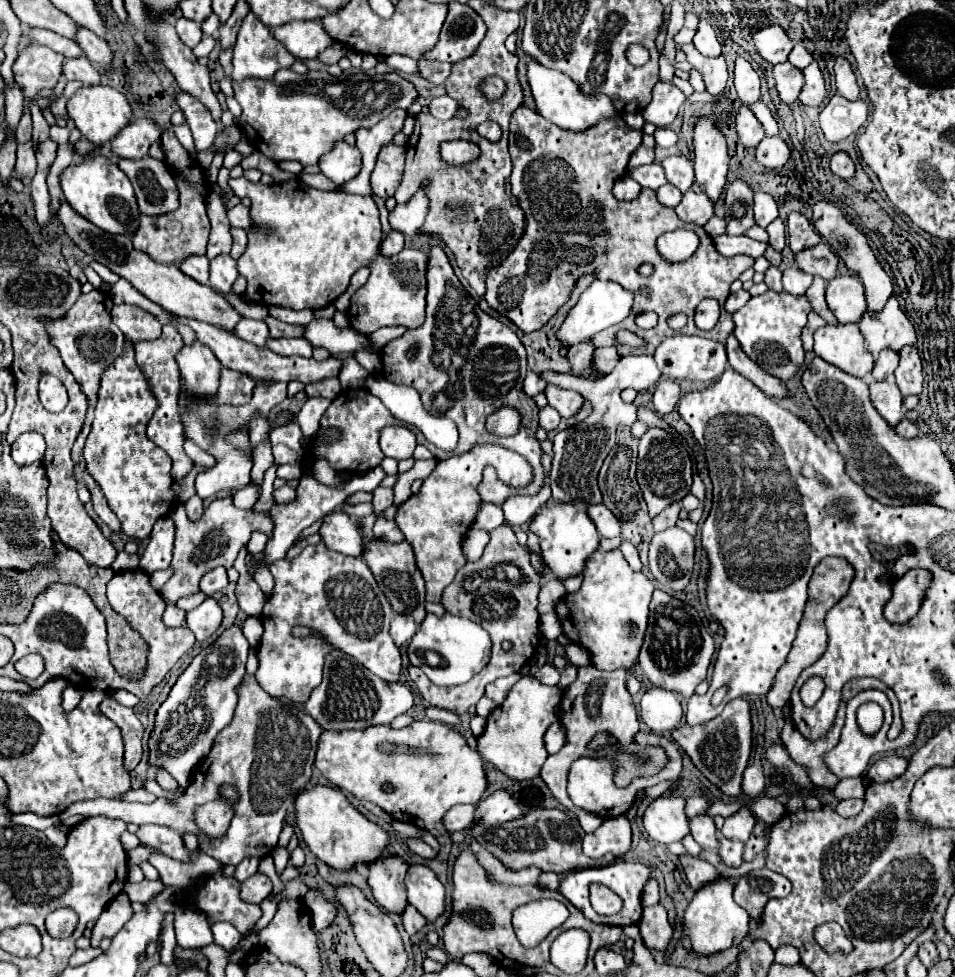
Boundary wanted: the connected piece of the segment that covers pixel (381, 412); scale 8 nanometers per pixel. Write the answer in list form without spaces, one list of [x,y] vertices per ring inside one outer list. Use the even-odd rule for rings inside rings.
[[[346,390],[340,392],[332,404],[328,406],[328,410],[324,412],[320,426],[334,426],[342,430],[342,440],[340,442],[330,442],[330,444],[318,444],[314,442],[310,446],[310,460],[324,456],[332,468],[336,470],[344,470],[344,472],[356,472],[362,474],[370,468],[376,468],[384,454],[380,450],[378,438],[380,438],[380,430],[384,426],[390,424],[402,424],[398,418],[394,418],[386,406],[380,406],[380,400],[376,396],[372,396],[368,390]]]

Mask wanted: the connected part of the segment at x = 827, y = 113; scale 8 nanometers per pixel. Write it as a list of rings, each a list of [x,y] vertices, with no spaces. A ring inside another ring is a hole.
[[[834,96],[826,108],[820,112],[820,128],[830,142],[840,142],[850,134],[856,134],[860,126],[866,122],[868,106],[864,100],[846,100],[842,96]]]

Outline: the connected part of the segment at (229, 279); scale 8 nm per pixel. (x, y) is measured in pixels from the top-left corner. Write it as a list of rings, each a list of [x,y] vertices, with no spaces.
[[[224,254],[224,256],[216,256],[214,260],[210,260],[210,286],[216,292],[230,294],[236,278],[238,278],[238,270],[236,270],[234,258]]]

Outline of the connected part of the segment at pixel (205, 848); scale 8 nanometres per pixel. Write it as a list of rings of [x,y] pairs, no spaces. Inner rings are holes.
[[[250,674],[244,676],[244,682],[238,690],[238,708],[232,722],[228,724],[228,728],[224,728],[224,732],[220,732],[220,736],[216,736],[212,752],[206,756],[204,762],[196,766],[196,772],[192,774],[192,784],[186,788],[184,796],[176,802],[176,806],[168,804],[164,798],[157,798],[156,802],[151,804],[126,802],[122,798],[96,798],[72,804],[60,814],[60,818],[66,820],[74,814],[80,814],[84,818],[108,816],[112,820],[124,820],[126,824],[132,822],[136,826],[156,824],[174,828],[180,834],[191,832],[198,836],[202,852],[214,856],[222,864],[232,866],[244,860],[244,856],[268,856],[278,844],[278,836],[288,808],[294,806],[296,794],[304,790],[310,782],[316,744],[322,728],[304,710],[296,706],[284,706],[278,698],[264,692],[260,684],[256,684],[256,678]],[[226,782],[238,788],[240,798],[236,802],[236,812],[224,838],[212,840],[196,826],[194,810],[210,800],[216,800],[218,788]]]

